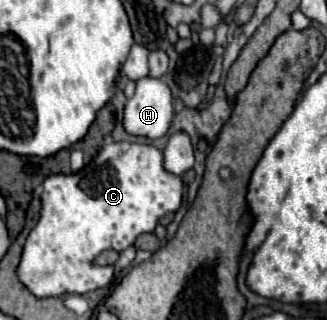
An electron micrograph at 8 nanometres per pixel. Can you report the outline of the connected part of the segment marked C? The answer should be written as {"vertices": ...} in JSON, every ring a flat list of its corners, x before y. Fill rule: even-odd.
{"vertices":[[106,142,99,154,87,166,75,174,53,174,43,182,41,194,41,218,37,226,25,240,21,264,17,268,19,280,37,296,63,296,63,294,87,294,97,288,105,288,113,282,115,268,113,266,97,266,95,258,103,250,125,250,133,246,135,238,145,232,153,232,159,218,177,212,183,202,183,180,165,172,163,152,149,144,133,144,133,142]]}

